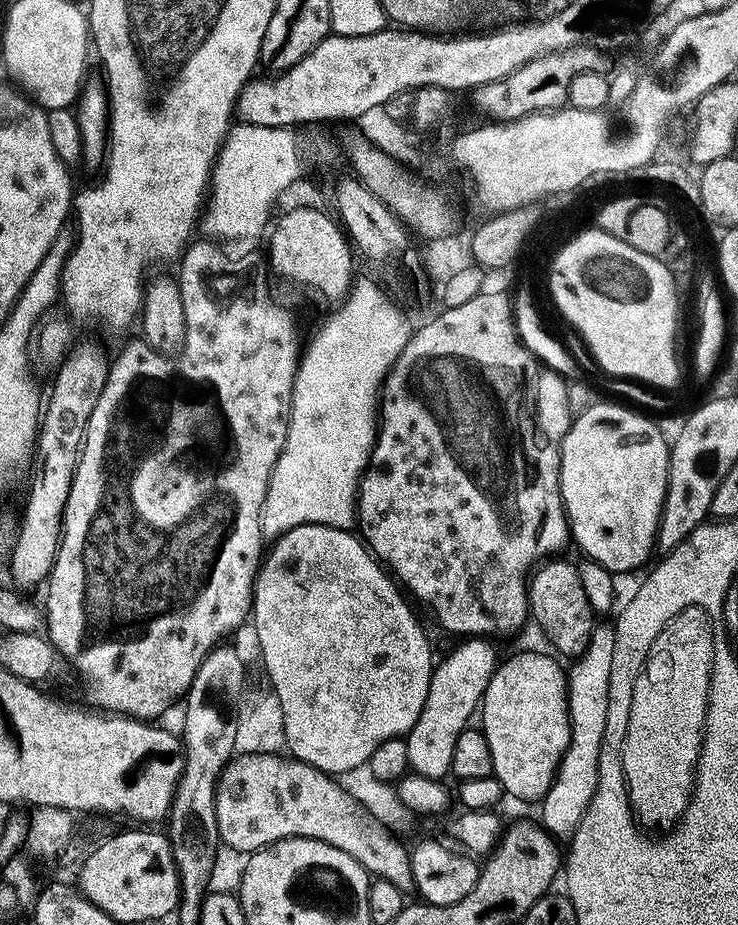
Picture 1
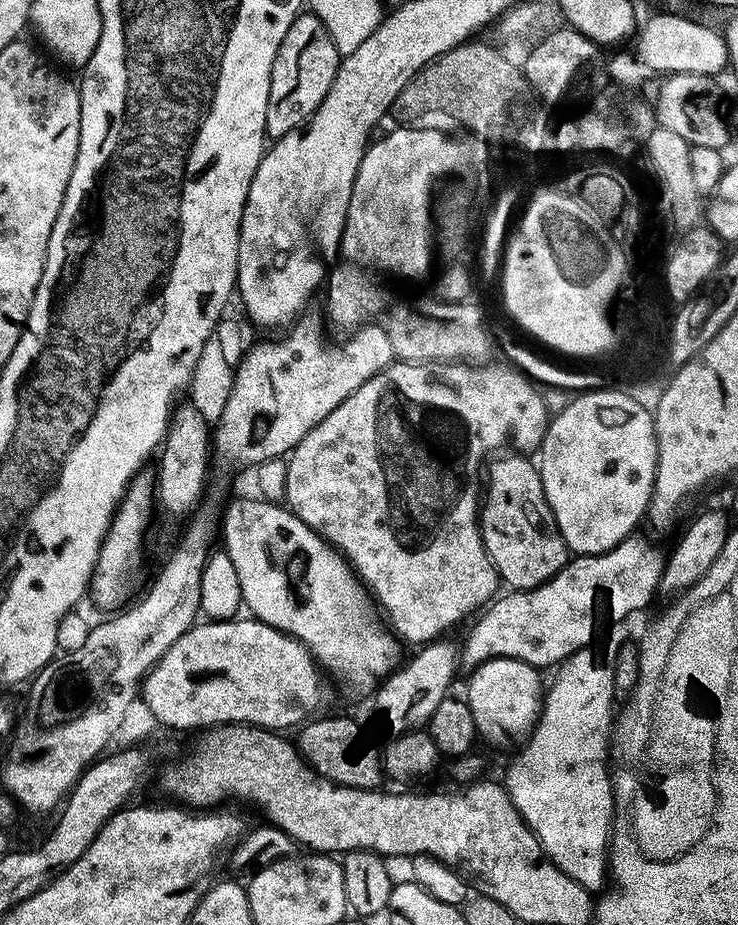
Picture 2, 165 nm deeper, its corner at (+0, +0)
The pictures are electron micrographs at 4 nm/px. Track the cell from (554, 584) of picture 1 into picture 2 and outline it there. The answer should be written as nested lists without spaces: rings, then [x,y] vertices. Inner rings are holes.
[[[511,455],[487,465],[480,533],[501,581],[512,592],[534,592],[568,565],[570,551],[547,501],[540,468],[527,455]]]

